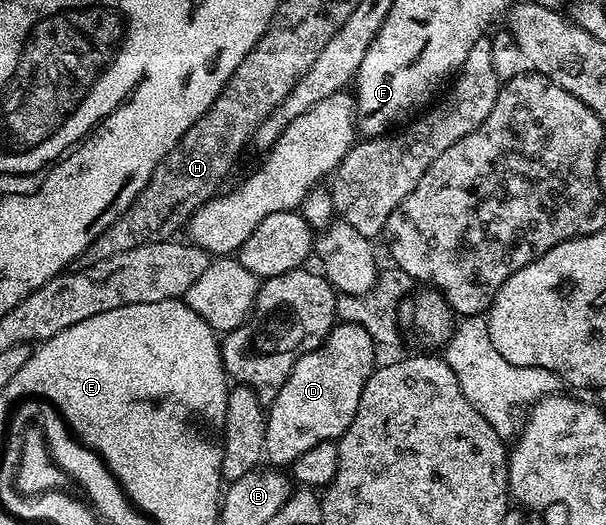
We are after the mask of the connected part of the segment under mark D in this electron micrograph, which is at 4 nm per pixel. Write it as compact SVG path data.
M334 323L333 328L325 335L318 348L304 352L297 359L287 382L275 394L275 402L268 405L265 422L265 450L264 455L270 465L292 465L311 446L324 440L338 441L351 426L351 418L355 418L355 410L359 410L359 398L363 394L363 386L367 386L367 378L371 378L373 369L378 363L375 343L371 334L361 324Z

